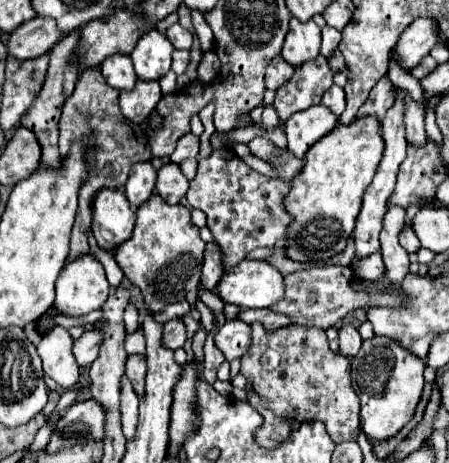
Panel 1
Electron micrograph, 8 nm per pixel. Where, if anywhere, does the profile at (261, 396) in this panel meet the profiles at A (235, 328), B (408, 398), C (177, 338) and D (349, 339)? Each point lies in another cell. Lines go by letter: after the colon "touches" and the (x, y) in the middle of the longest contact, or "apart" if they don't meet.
A: touches (250, 343)
B: touches (356, 394)
C: apart
D: touches (344, 355)

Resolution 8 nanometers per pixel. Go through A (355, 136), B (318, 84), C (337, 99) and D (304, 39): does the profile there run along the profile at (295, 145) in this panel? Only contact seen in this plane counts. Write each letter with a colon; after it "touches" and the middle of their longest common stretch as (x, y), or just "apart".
A: touches (319, 140)
B: touches (300, 110)
C: touches (330, 109)
D: apart

